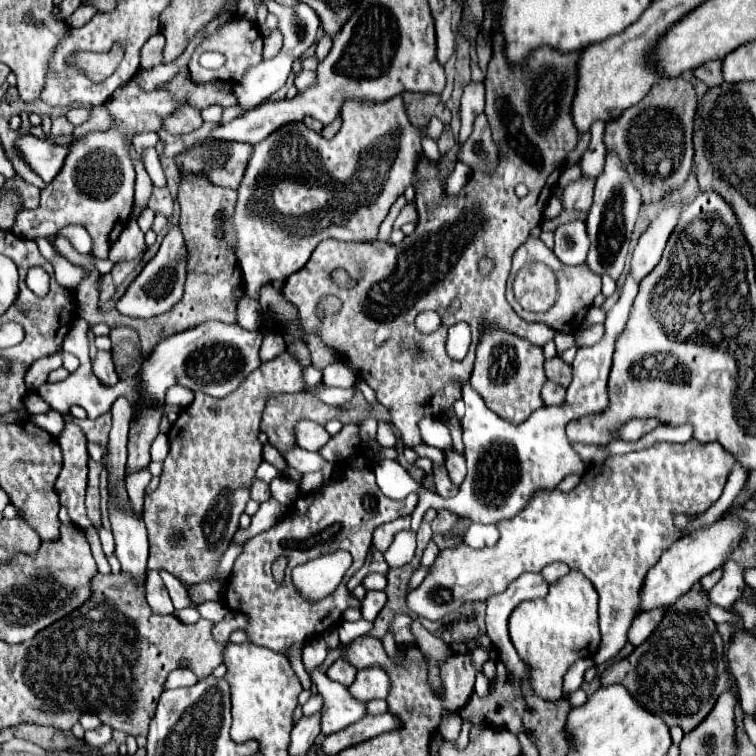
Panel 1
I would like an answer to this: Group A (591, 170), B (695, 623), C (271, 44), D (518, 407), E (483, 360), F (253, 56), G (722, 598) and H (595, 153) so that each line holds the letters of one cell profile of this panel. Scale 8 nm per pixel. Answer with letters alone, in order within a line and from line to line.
A H
B
C
D E
F
G

